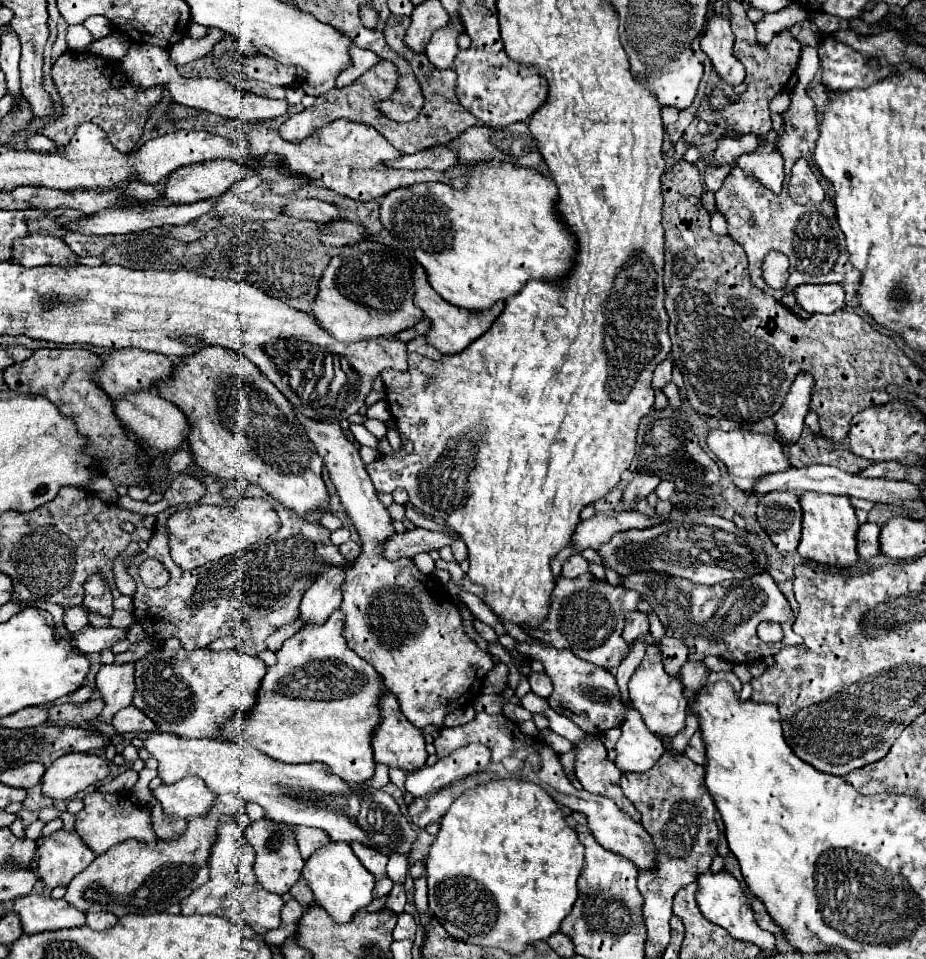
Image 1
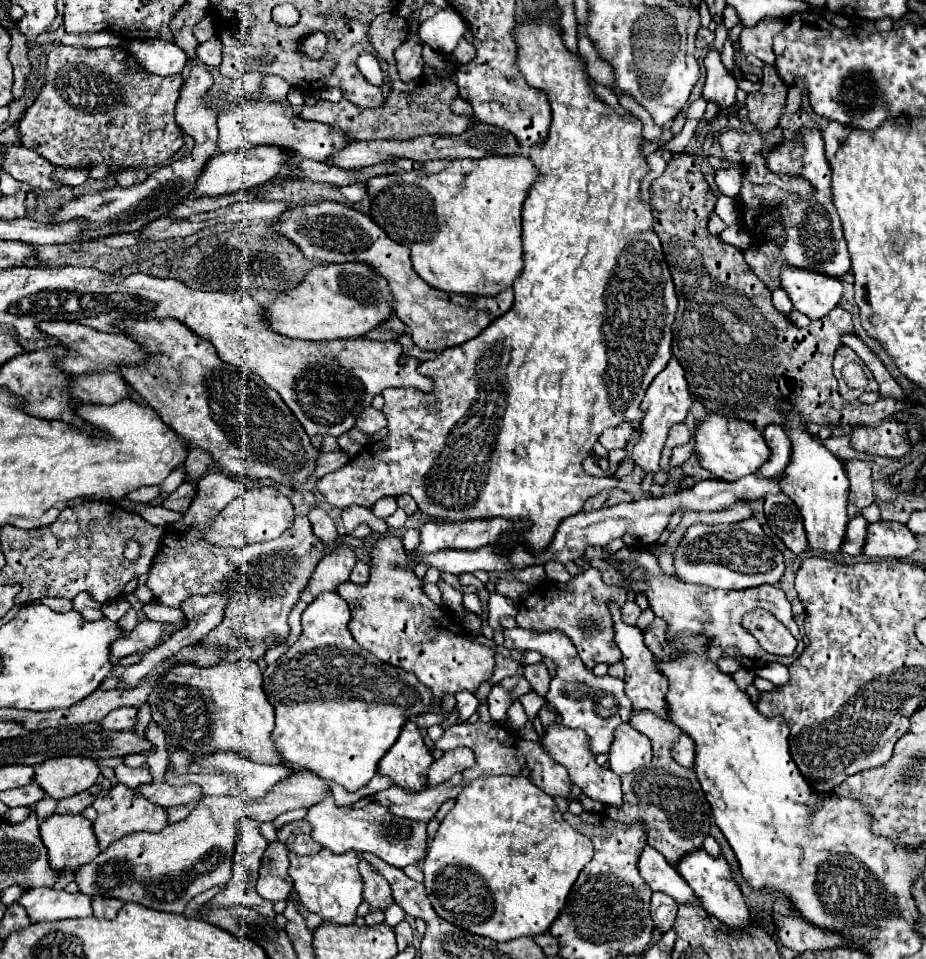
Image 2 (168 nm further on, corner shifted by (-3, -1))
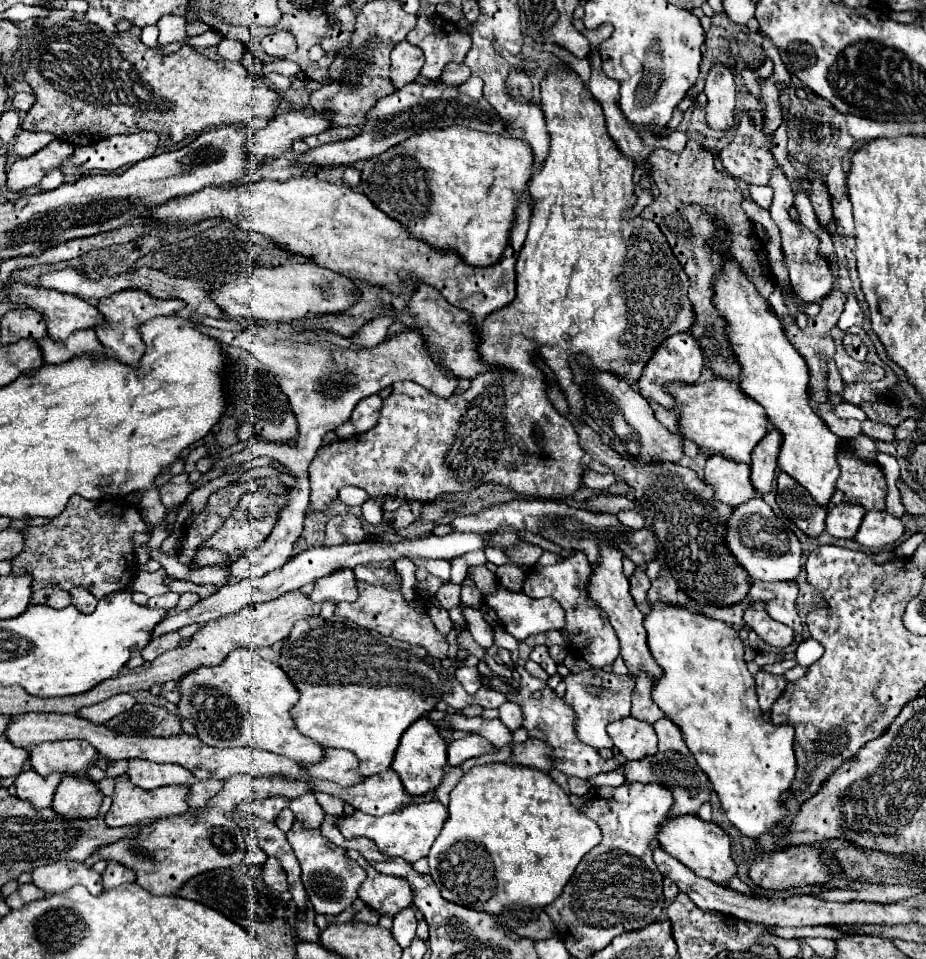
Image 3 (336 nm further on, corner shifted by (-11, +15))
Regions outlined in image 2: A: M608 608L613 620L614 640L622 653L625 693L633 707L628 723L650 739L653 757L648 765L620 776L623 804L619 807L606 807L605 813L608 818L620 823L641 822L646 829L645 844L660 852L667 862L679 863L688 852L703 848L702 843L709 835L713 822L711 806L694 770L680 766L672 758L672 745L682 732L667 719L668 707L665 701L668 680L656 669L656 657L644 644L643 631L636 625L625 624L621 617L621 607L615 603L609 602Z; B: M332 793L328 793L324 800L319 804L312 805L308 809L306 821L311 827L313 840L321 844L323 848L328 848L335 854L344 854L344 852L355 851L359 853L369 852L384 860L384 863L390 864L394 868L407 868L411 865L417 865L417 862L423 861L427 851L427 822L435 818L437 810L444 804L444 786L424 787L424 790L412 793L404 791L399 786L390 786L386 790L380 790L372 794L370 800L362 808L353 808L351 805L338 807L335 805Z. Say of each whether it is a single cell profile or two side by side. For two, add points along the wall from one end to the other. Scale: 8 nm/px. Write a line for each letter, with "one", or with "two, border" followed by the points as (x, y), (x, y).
A: two, border (633, 710), (648, 710), (666, 719)
B: two, border (371, 802), (374, 801), (383, 805), (394, 815), (426, 823)

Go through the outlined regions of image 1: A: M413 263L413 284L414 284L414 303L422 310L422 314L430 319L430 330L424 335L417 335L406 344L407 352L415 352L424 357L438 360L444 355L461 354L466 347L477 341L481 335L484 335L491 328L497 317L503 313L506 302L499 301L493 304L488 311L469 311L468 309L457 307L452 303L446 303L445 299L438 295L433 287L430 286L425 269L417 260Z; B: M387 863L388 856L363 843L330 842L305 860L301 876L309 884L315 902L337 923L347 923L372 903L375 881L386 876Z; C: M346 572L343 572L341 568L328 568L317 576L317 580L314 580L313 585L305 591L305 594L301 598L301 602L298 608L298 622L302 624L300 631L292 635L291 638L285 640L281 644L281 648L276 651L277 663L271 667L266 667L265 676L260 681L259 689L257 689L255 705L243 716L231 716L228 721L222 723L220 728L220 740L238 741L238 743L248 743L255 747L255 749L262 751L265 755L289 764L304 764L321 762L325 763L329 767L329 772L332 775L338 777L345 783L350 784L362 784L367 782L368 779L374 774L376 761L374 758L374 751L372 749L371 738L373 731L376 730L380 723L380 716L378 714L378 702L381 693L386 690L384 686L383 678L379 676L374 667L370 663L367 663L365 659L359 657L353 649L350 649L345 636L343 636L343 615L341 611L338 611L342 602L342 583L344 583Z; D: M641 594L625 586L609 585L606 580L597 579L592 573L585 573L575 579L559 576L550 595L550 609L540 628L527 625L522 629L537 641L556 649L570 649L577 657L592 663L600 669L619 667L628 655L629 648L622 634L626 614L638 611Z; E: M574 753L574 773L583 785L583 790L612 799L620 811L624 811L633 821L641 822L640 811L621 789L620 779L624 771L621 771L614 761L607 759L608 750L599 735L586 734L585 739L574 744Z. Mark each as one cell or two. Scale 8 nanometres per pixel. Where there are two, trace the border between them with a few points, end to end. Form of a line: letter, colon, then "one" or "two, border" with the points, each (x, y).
A: two, border (426, 334), (425, 339), (442, 355)
B: two, border (350, 844), (349, 846), (353, 854), (376, 879)
C: two, border (337, 610), (320, 624), (302, 627)
D: one
E: one

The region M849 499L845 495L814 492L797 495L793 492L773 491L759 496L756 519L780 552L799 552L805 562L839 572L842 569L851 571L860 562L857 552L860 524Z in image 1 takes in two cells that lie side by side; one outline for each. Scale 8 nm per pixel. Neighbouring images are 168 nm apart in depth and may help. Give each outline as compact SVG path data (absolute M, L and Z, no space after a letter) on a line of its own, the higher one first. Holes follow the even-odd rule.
M787 491L764 493L758 498L756 519L780 552L796 552L801 539L803 510L800 495Z
M808 492L800 494L800 504L803 510L802 534L796 552L805 562L819 564L828 569L851 571L859 562L857 552L857 531L859 521L855 508L845 495L816 494Z

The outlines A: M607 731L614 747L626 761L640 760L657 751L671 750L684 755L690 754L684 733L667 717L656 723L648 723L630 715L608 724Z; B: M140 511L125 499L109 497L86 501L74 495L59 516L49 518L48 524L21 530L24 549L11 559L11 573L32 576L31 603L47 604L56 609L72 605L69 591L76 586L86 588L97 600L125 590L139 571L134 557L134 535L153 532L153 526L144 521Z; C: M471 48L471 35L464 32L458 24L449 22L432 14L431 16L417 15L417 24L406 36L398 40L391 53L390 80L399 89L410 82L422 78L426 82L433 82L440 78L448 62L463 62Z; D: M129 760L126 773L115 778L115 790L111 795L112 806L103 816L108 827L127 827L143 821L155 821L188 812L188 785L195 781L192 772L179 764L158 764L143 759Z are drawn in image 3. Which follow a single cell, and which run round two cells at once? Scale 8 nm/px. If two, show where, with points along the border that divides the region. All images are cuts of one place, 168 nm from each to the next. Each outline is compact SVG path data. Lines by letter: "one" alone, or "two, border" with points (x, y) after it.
A: two, border (653, 723), (653, 730), (657, 738), (659, 750)
B: two, border (69, 590), (58, 586), (45, 585), (33, 591)
C: two, border (404, 39), (415, 44), (422, 52), (424, 60), (419, 72), (420, 77)
D: two, border (127, 773), (127, 776), (135, 785), (144, 788), (170, 786), (173, 784), (187, 785)

